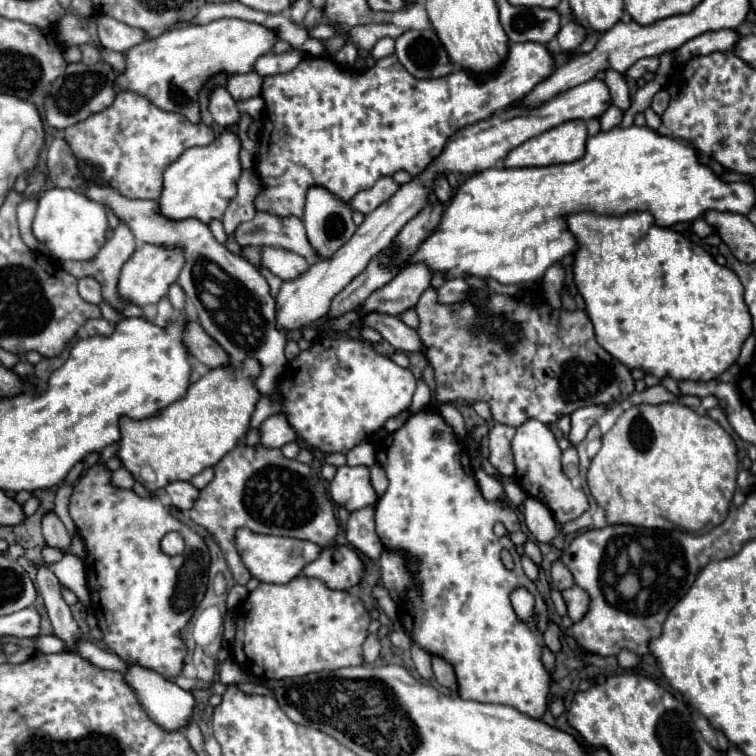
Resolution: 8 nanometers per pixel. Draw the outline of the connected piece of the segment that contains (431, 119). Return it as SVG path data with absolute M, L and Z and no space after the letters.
M515 43L507 59L491 73L473 77L467 69L457 69L439 79L415 79L395 55L379 59L365 71L349 71L327 57L303 57L301 63L283 75L271 75L263 81L261 97L265 101L265 123L259 139L257 173L261 191L255 197L255 209L275 217L303 217L305 195L311 187L325 187L335 197L347 201L357 191L371 187L379 177L407 171L419 175L429 161L441 153L447 137L457 129L487 119L497 111L521 101L539 81L553 71L553 57L541 43Z

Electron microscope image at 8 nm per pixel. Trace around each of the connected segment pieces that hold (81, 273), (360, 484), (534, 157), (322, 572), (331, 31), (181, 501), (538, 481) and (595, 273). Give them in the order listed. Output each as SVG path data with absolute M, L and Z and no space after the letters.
M121 223L115 229L113 237L97 253L95 259L91 259L91 261L67 261L67 263L63 263L63 269L69 275L73 275L75 279L83 279L83 277L97 279L101 283L103 301L107 305L111 305L115 311L123 311L129 301L119 295L117 283L119 283L121 267L135 253L135 247L137 247L135 237L131 235L129 227Z
M343 465L331 481L331 497L335 503L355 511L377 503L377 493L369 481L369 467Z
M565 121L539 137L533 137L511 151L505 167L543 167L557 163L571 163L583 157L587 141L587 127L583 121Z
M331 545L321 551L321 557L303 569L303 575L325 581L331 589L349 589L365 577L361 553L351 545Z
M321 23L319 27L311 29L311 31L309 31L309 35L317 37L317 39L331 39L331 37L339 35L339 31L337 31L333 25L329 25L329 23Z
M173 481L165 489L177 509L191 509L195 499L199 497L199 489L193 487L189 481Z
M529 419L523 425L519 425L517 433L513 437L513 443L511 443L511 451L513 451L515 469L517 469L515 479L517 479L519 487L527 493L527 497L533 497L533 499L545 503L551 509L551 513L555 515L557 523L565 525L589 509L587 495L581 489L573 487L569 477L563 473L561 449L557 445L553 431L545 423L537 421L537 419Z
M647 211L629 213L625 217L605 217L605 215L595 215L595 213L577 213L577 215L567 217L567 225L569 225L571 233L575 235L575 239L579 243L579 249L575 253L575 265L573 265L575 267L575 271L573 271L575 273L575 285L577 285L579 293L583 295L583 299L587 303L587 315L589 315L593 327L595 327L595 335L599 339L599 345L605 351L609 351L615 359L625 363L629 369L637 367L637 369L641 369L645 373L651 373L659 379L661 377L671 377L675 381L681 381L681 379L713 381L737 361L743 341L751 335L751 315L749 315L749 309L743 301L743 285L731 269L717 265L713 261L713 257L703 247L691 243L681 233L677 233L673 229L655 227L653 215L647 213Z

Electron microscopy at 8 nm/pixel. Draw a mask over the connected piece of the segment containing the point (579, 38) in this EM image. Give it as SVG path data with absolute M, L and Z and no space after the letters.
M575 21L565 23L557 33L557 41L563 51L573 51L575 47L579 47L579 43L583 43L583 39L585 39L585 29Z

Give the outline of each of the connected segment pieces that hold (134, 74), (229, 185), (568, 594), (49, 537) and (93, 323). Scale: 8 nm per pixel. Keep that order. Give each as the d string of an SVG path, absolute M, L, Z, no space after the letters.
M217 19L205 25L183 25L165 31L155 39L145 39L131 51L125 51L127 71L117 77L117 87L127 87L163 111L185 115L191 123L201 123L199 89L217 73L237 75L255 69L255 61L273 51L277 31L243 21L243 19Z
M223 131L211 145L187 149L175 163L163 173L163 191L157 199L159 213L171 221L199 219L209 225L215 219L223 219L225 209L237 191L237 179L241 175L239 163L239 137L235 131Z
M573 585L573 587L565 589L565 591L563 591L563 599L565 599L565 603L567 603L567 611L569 611L569 617L571 617L573 623L579 621L579 619L587 613L589 595L587 595L581 587Z
M47 513L43 517L43 535L49 547L67 551L71 547L71 535L67 533L67 529L63 527L61 519L55 513Z
M89 319L87 323L85 323L85 331L89 333L89 335L101 335L101 337L109 337L109 335L113 335L113 331L115 331L115 325L113 323L109 323L107 319Z

